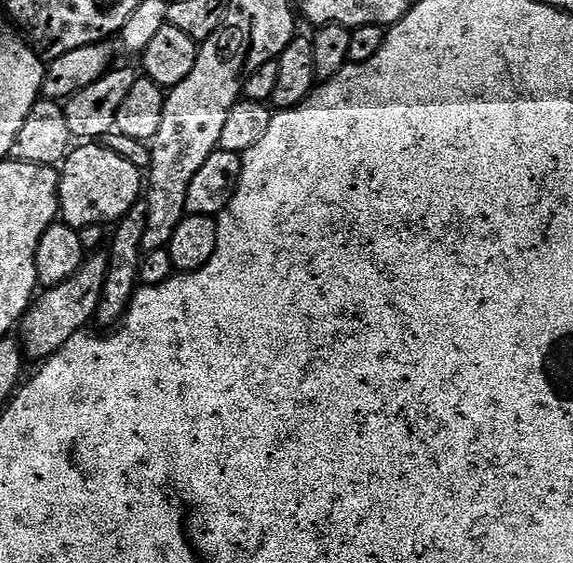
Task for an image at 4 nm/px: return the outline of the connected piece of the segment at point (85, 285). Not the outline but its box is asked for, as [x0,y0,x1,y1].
[22,255,110,361]

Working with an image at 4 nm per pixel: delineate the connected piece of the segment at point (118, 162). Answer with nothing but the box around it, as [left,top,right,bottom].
[60,142,142,230]

